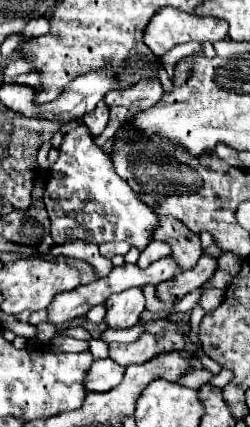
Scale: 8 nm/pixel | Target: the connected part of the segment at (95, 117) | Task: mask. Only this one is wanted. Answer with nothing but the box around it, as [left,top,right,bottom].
[83,102,109,136]

